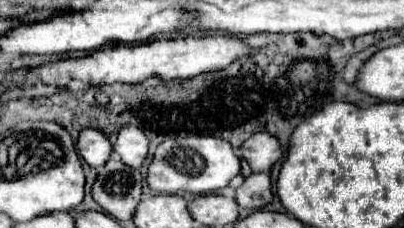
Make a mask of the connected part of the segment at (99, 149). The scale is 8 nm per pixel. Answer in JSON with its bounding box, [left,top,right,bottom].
[77,129,111,167]

